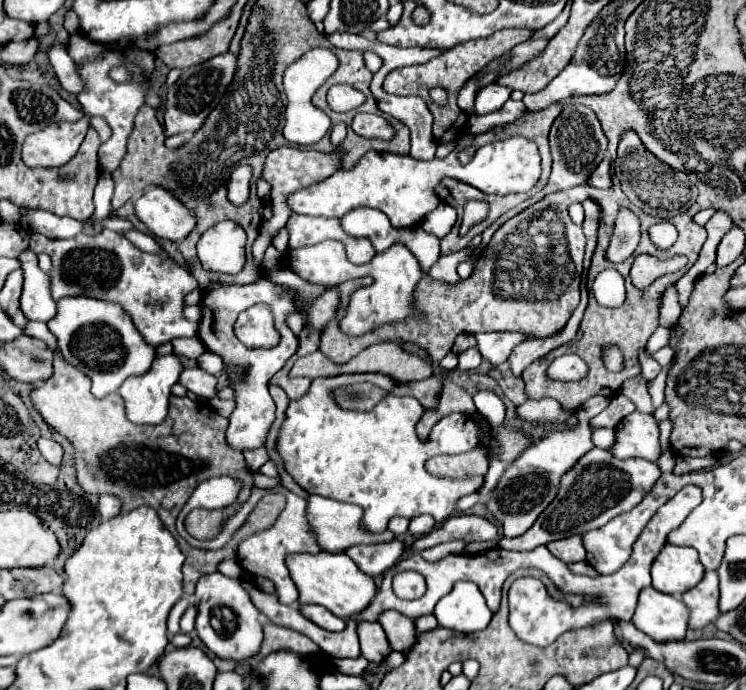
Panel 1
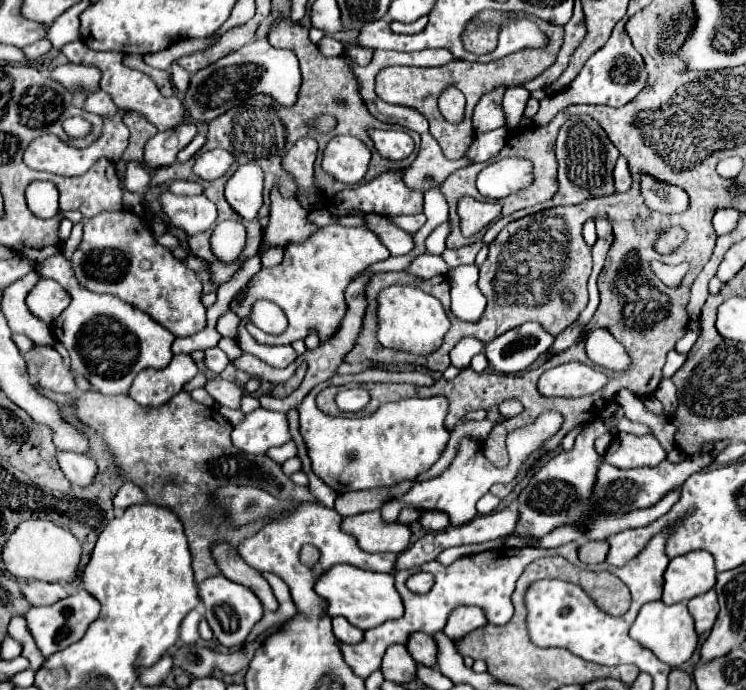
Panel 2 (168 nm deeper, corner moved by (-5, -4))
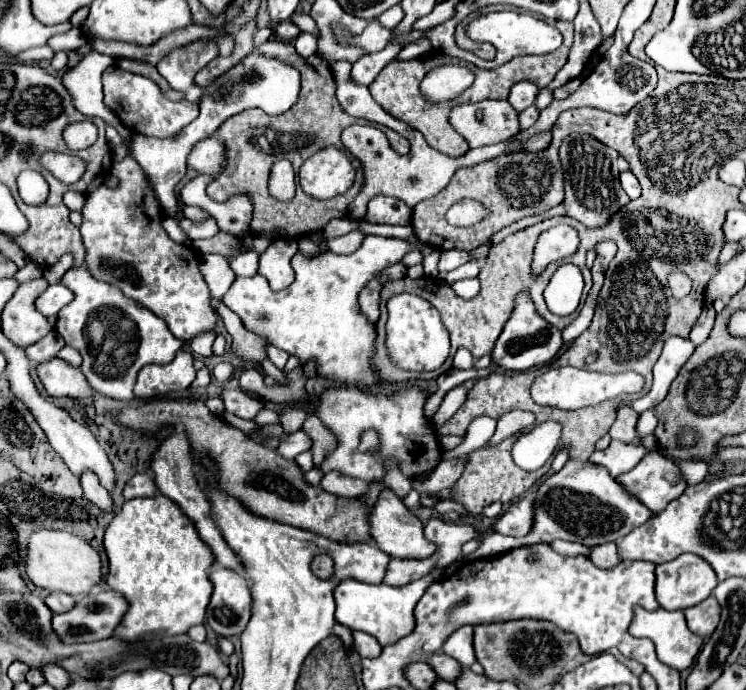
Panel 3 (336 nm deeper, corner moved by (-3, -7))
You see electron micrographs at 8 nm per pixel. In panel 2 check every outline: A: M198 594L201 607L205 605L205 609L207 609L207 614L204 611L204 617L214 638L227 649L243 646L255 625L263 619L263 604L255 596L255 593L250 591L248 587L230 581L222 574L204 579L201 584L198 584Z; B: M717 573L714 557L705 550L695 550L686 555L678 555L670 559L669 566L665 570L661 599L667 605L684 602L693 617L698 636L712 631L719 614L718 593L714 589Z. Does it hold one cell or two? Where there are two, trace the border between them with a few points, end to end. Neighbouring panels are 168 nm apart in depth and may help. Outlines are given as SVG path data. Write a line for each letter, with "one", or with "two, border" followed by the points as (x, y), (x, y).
A: one
B: two, border (713, 588), (691, 597), (685, 603)

